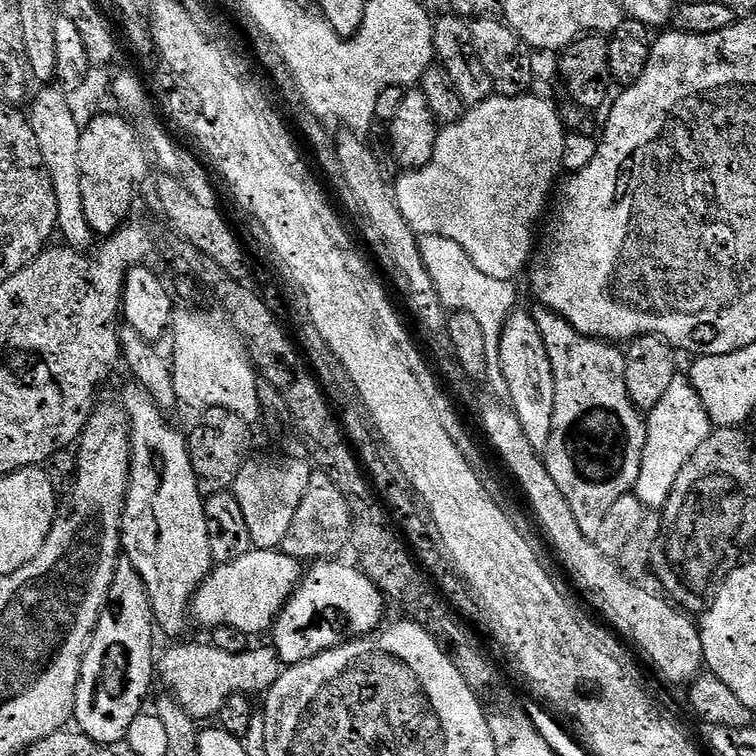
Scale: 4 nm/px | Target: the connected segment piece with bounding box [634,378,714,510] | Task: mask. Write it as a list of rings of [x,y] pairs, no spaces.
[[[688,378],[670,382],[670,390],[662,394],[662,402],[647,413],[646,419],[646,450],[642,450],[642,466],[638,470],[634,496],[645,504],[645,509],[662,510],[674,490],[674,482],[678,482],[678,474],[682,474],[682,466],[686,466],[694,450],[706,442],[714,425],[706,414],[706,406],[702,406],[702,398],[698,398]]]

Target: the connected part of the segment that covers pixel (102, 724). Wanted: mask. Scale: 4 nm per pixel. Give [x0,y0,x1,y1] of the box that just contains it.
[72,559,154,745]

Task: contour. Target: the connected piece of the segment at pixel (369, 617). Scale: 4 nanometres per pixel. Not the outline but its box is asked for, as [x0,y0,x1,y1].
[270,558,386,665]

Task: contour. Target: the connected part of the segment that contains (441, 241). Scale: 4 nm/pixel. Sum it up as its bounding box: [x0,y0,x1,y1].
[420,236,517,338]

